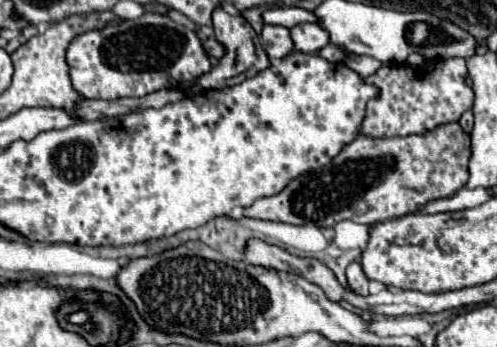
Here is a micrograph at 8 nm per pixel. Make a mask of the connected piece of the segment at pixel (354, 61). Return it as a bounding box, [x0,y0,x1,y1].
[344,55,382,77]

